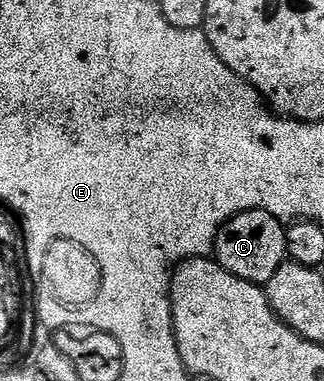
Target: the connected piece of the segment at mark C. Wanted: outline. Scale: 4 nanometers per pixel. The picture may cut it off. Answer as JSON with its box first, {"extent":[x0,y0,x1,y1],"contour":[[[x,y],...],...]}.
{"extent":[214,211,287,285],"contour":[[[247,211],[234,216],[220,227],[214,258],[226,270],[234,273],[234,277],[266,285],[270,277],[274,277],[274,273],[278,273],[280,266],[285,263],[287,254],[285,224],[265,211]]]}

